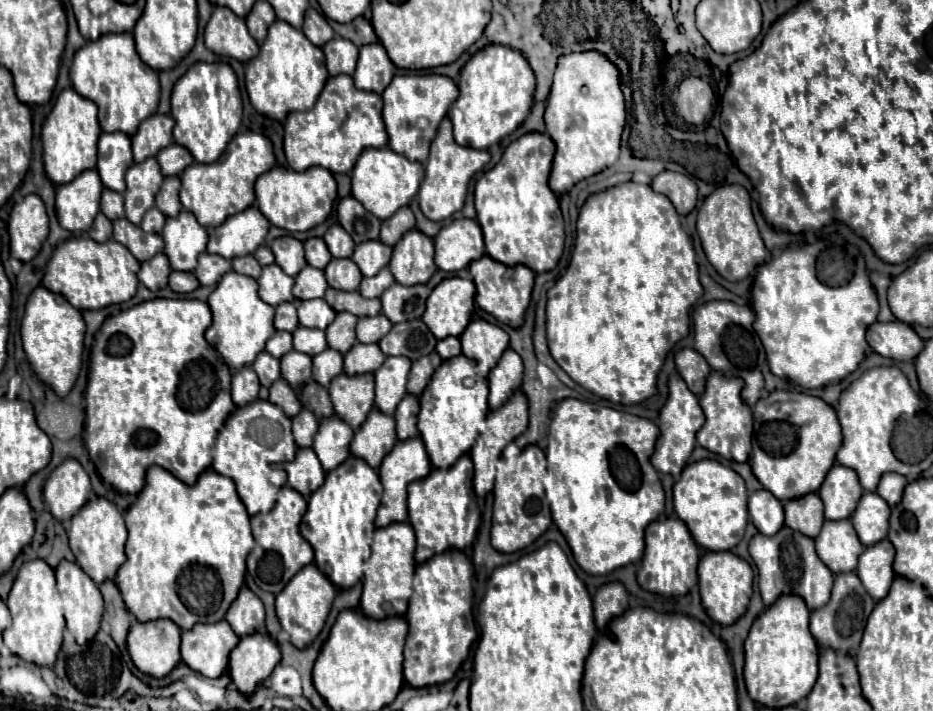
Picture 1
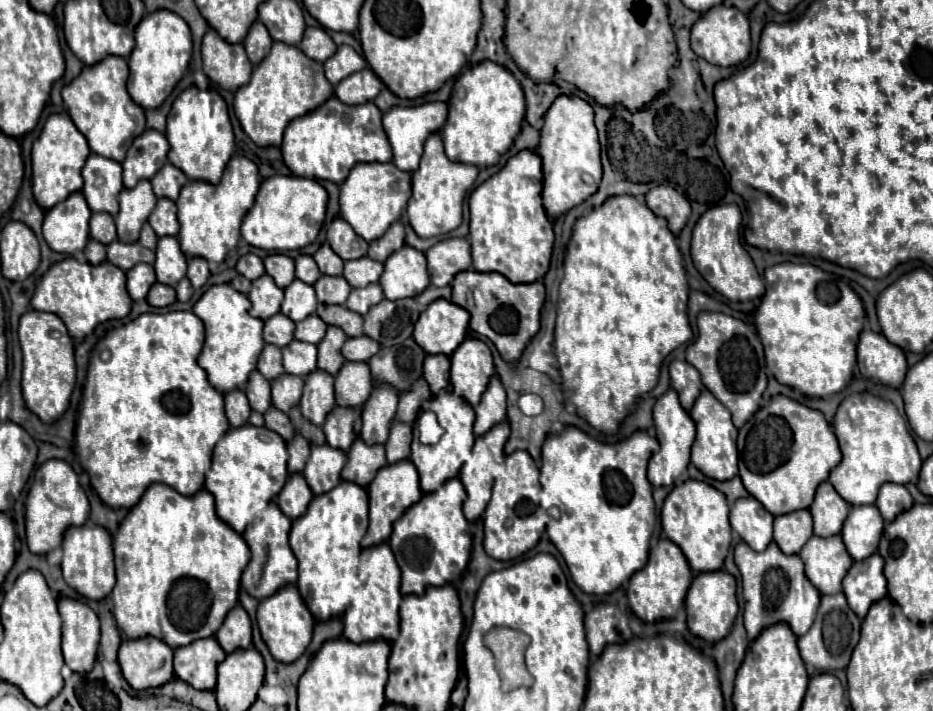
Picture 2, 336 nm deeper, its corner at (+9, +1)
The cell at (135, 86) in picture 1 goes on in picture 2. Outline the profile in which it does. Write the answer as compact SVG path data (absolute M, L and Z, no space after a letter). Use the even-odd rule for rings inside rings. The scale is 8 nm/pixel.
M108 54L100 62L84 66L82 72L62 88L62 100L66 104L66 110L74 120L76 128L86 136L90 150L106 158L114 158L116 162L122 162L126 150L130 148L130 142L146 130L144 108L130 98L126 90L126 80L128 80L126 58Z

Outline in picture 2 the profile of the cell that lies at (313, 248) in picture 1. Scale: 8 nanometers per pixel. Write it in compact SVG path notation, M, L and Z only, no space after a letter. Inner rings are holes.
M300 254L296 258L296 278L306 282L306 284L314 284L318 278L322 276L322 272L318 270L318 264L314 262L312 256L308 254Z

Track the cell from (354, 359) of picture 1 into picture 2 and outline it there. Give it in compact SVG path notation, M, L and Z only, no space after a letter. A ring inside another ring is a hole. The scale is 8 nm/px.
M344 362L334 382L338 406L364 406L372 390L372 374L366 362Z

